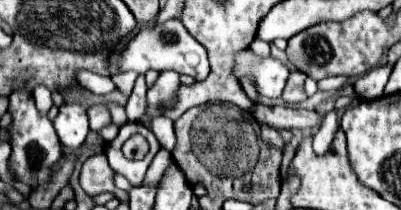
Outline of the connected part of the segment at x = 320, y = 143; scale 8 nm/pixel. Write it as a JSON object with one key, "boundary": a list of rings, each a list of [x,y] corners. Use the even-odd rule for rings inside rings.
{"boundary":[[[334,109],[334,111],[330,111],[326,117],[324,117],[324,123],[320,125],[320,129],[312,135],[312,147],[314,147],[314,153],[316,155],[324,155],[328,149],[330,149],[330,145],[332,145],[332,141],[334,141],[334,137],[336,137],[336,131],[340,129],[340,123],[338,123],[338,111]]]}

